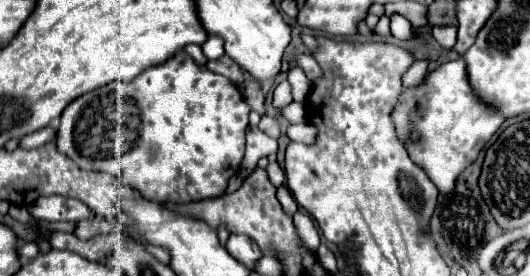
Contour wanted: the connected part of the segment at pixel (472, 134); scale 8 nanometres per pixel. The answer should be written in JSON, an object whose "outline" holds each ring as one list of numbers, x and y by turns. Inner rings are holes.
{"outline":[[460,57,428,71,420,85,404,87,400,101,392,111,392,121,410,159,426,171,440,193,452,193,456,177,476,161,480,149,498,131,504,117,482,105,474,95,466,75,466,63],[410,133,416,133,418,139,412,139]]}

